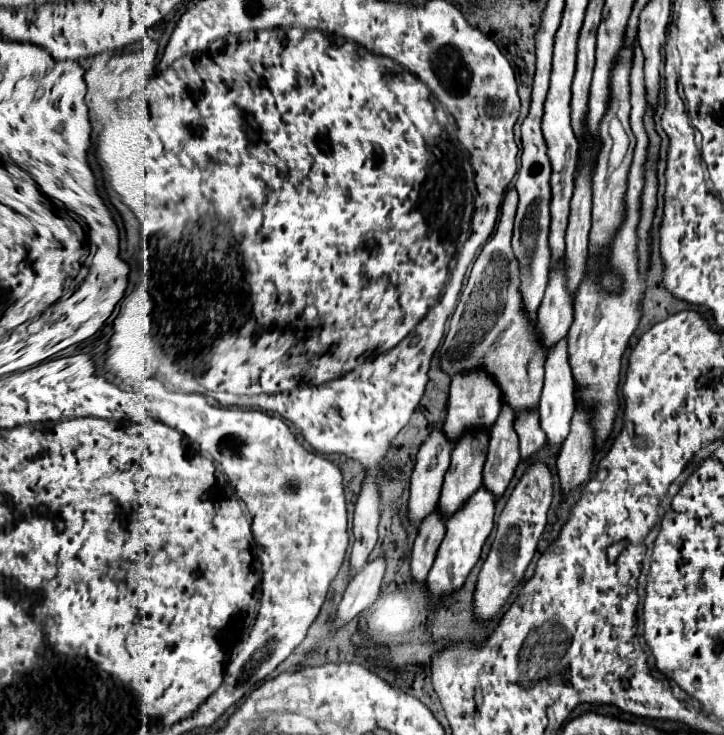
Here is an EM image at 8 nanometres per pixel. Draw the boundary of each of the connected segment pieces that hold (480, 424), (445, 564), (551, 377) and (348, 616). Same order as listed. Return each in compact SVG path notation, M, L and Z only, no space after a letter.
M477 368L475 372L457 372L455 376L451 376L449 408L447 408L447 420L443 424L443 430L453 442L469 428L489 430L491 424L497 420L499 408L501 408L499 386L495 384L495 380L491 380L491 376L487 376L487 372L479 372Z
M481 486L479 492L475 492L475 496L471 496L471 500L467 500L467 504L463 504L463 508L459 508L455 516L447 518L447 534L427 576L427 588L431 596L447 596L449 592L463 586L467 574L479 560L487 536L491 534L493 516L495 516L495 496L487 490L487 486Z
M567 338L557 342L555 346L549 348L547 360L545 360L545 386L541 392L539 400L539 410L541 410L541 428L545 430L547 438L559 448L569 434L569 420L575 408L575 382L571 376L571 366L567 364Z
M381 554L379 558L367 562L363 566L363 572L357 572L353 576L353 580L349 582L349 586L343 594L343 600L339 604L335 628L345 626L361 610L369 608L377 600L381 582L383 582L383 574L385 574L385 566L387 566L387 558L385 558L385 554Z

